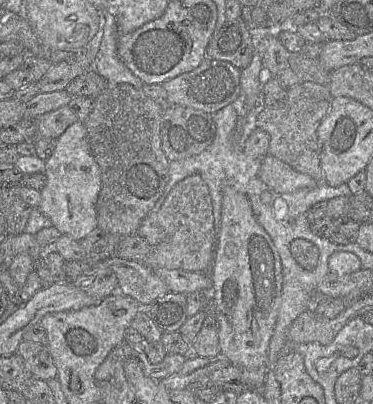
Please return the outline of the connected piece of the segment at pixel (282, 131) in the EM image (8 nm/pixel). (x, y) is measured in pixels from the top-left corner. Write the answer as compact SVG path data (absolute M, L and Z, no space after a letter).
M304 82L287 88L287 100L282 108L273 109L263 106L252 114L252 126L258 127L270 135L268 155L283 161L317 182L324 181L317 131L329 111L332 98L327 86Z

